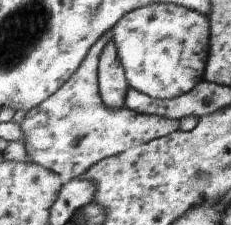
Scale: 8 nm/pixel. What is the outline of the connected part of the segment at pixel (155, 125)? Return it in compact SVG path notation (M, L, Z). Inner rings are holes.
M111 30L100 37L64 87L36 108L29 109L21 121L27 159L53 170L60 175L62 183L80 178L91 165L108 156L118 155L179 129L179 119L138 113L126 106L113 108L103 101L97 80L100 54L112 39Z

